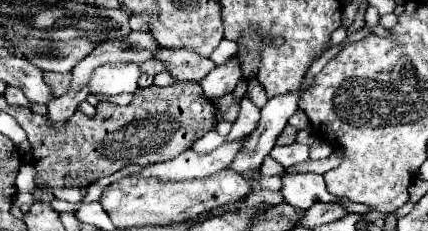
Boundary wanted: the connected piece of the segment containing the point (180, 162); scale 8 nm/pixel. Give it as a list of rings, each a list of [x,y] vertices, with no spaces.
[[[225,143],[209,155],[197,155],[193,151],[185,151],[171,161],[145,167],[137,177],[157,177],[161,181],[185,181],[195,177],[207,177],[227,169],[237,153],[239,153],[237,143],[233,145]]]

